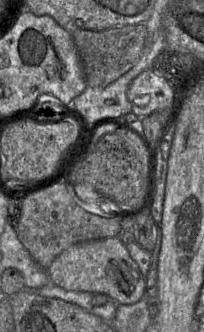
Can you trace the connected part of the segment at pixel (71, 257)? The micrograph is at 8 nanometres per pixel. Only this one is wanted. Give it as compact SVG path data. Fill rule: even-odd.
M117 236L74 244L60 253L46 271L54 284L65 290L105 294L117 304L134 304L146 291L145 276Z

